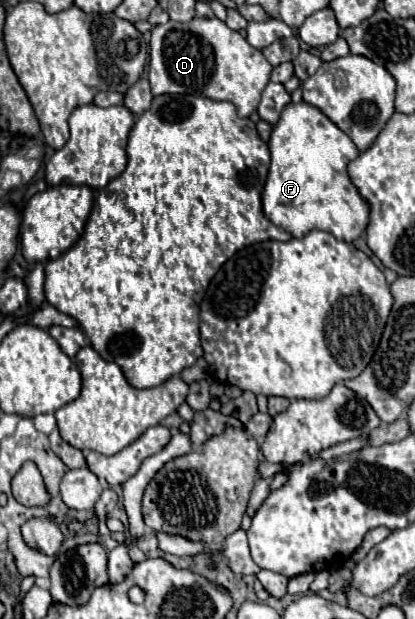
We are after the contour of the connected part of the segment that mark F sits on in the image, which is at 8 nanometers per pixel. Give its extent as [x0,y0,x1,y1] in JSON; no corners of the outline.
[261,101,369,243]

